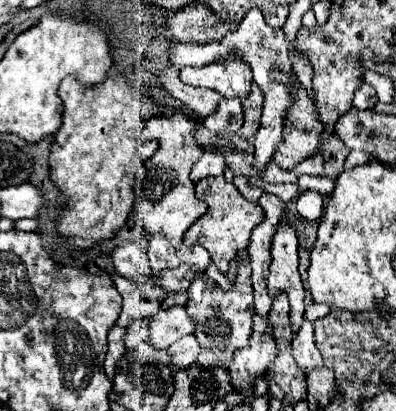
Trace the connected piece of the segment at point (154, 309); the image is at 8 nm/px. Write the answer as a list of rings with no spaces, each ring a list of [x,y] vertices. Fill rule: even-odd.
[[[113,272],[111,274],[117,292],[123,298],[123,310],[119,314],[117,326],[131,326],[135,320],[143,316],[153,316],[159,312],[161,302],[165,300],[167,292],[159,282],[159,276],[149,278],[145,284],[135,284],[133,280]]]

